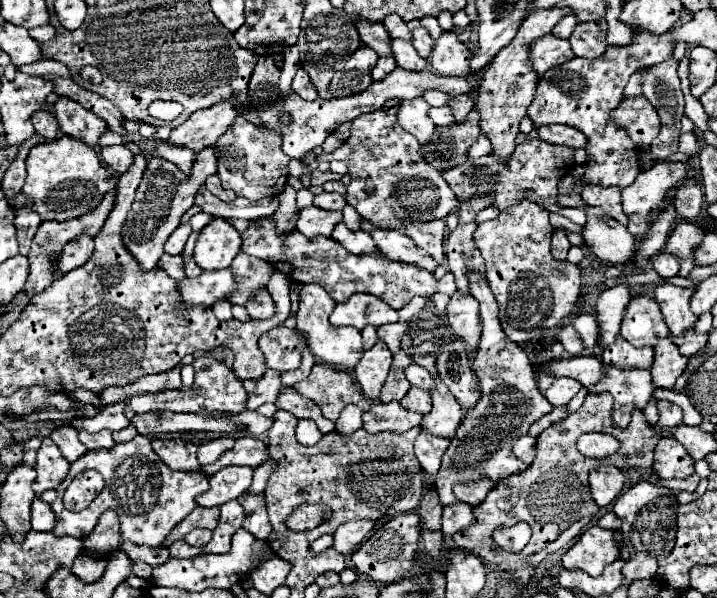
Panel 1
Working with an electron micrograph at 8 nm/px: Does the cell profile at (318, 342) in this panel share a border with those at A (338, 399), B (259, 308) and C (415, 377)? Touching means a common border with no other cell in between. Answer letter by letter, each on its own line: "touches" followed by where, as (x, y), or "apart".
A: touches (333, 366)
B: apart
C: apart

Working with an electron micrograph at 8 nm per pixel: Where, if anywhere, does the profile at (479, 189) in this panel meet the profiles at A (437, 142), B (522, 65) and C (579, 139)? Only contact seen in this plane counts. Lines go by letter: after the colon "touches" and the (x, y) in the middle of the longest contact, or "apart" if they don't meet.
A: touches (455, 166)
B: touches (507, 160)
C: touches (555, 143)

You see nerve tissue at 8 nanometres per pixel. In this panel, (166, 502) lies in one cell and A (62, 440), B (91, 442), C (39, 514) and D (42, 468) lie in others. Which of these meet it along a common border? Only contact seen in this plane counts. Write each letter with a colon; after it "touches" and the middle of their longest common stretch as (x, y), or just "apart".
A: touches (80, 457)
B: touches (102, 447)
C: touches (54, 516)
D: touches (65, 476)

